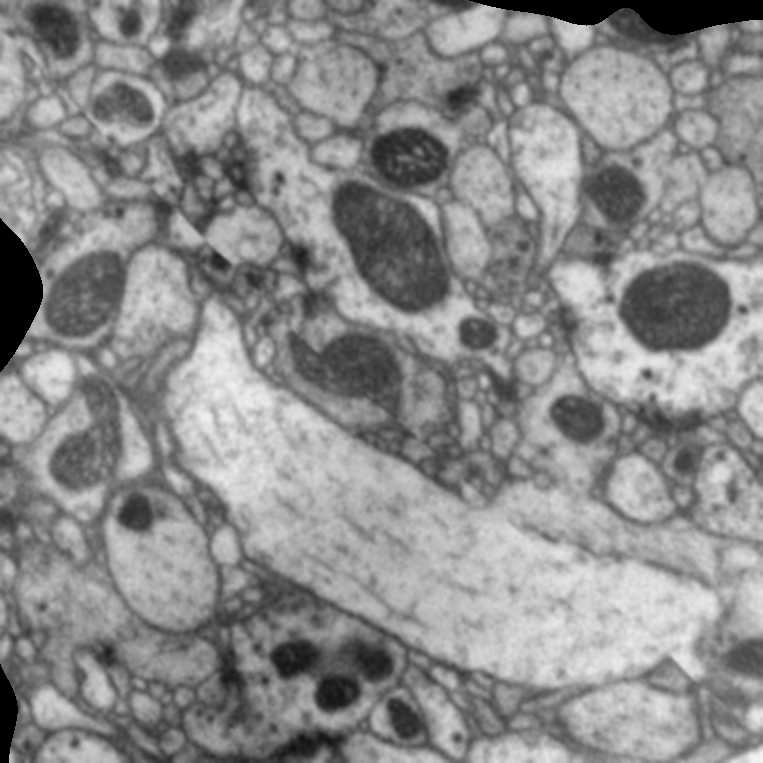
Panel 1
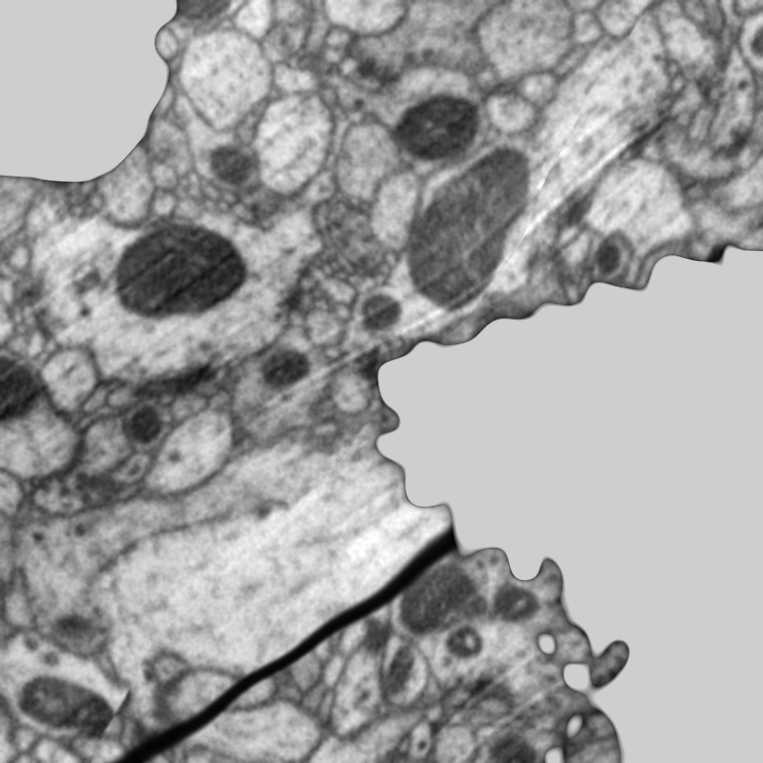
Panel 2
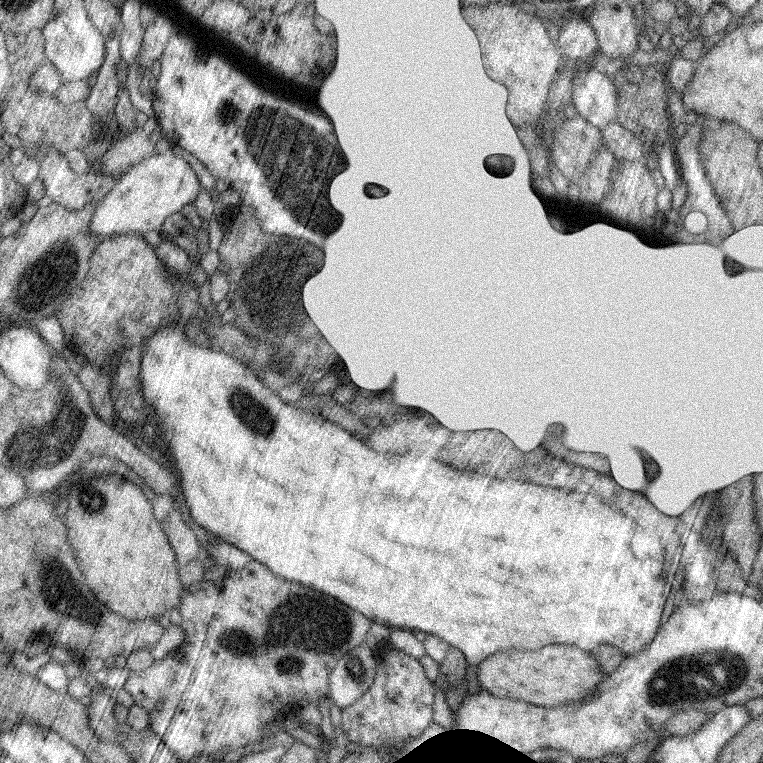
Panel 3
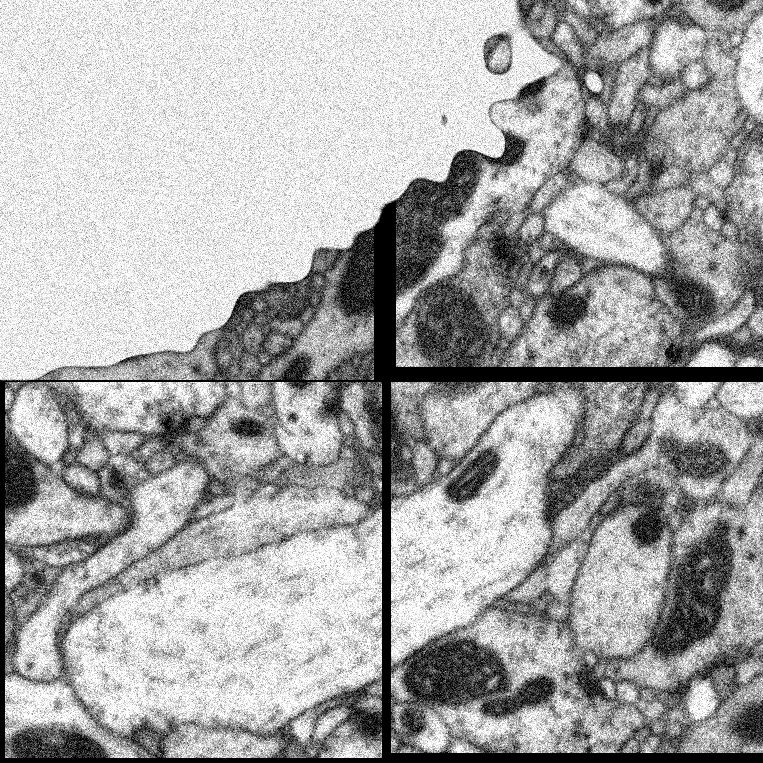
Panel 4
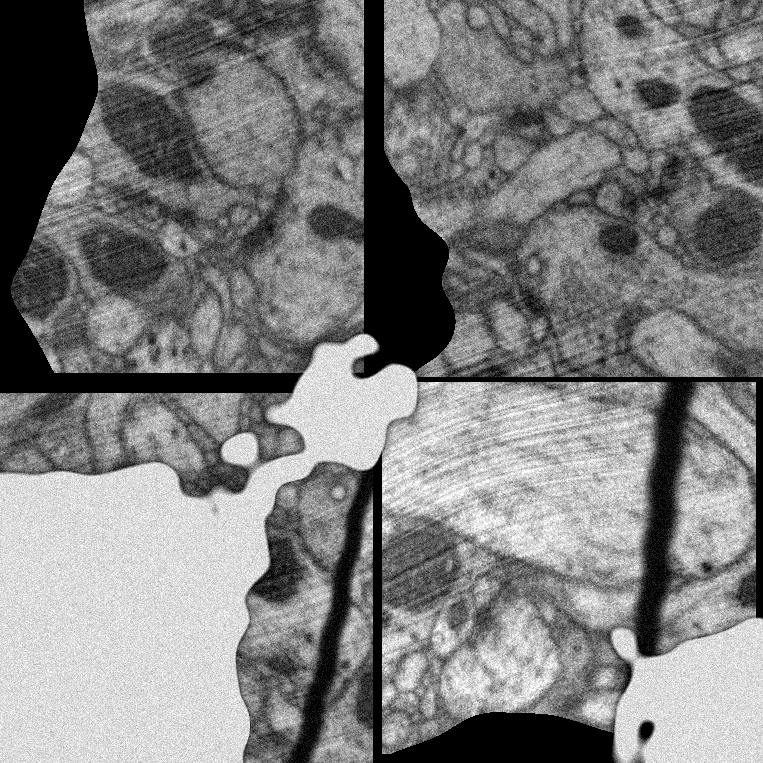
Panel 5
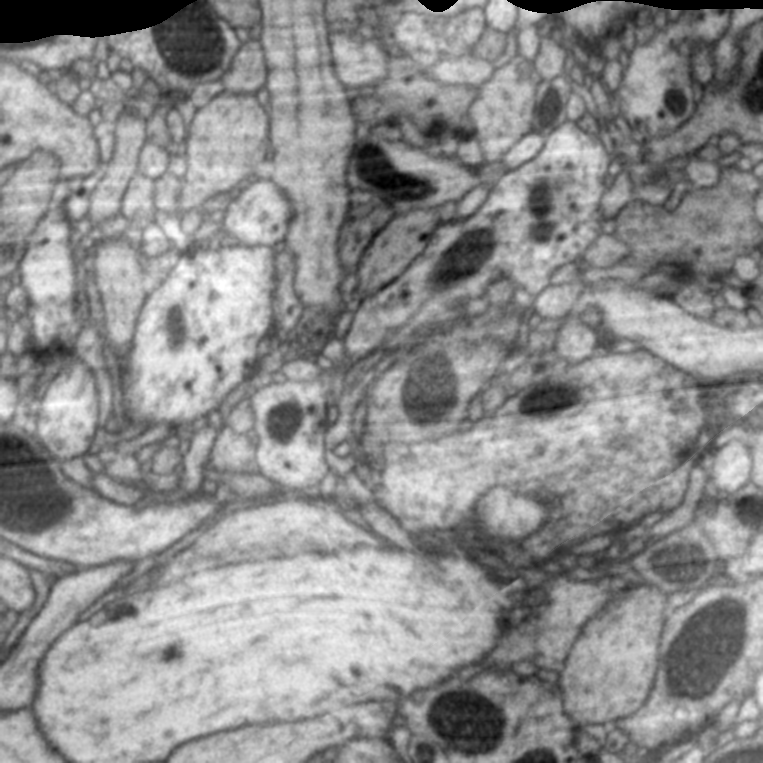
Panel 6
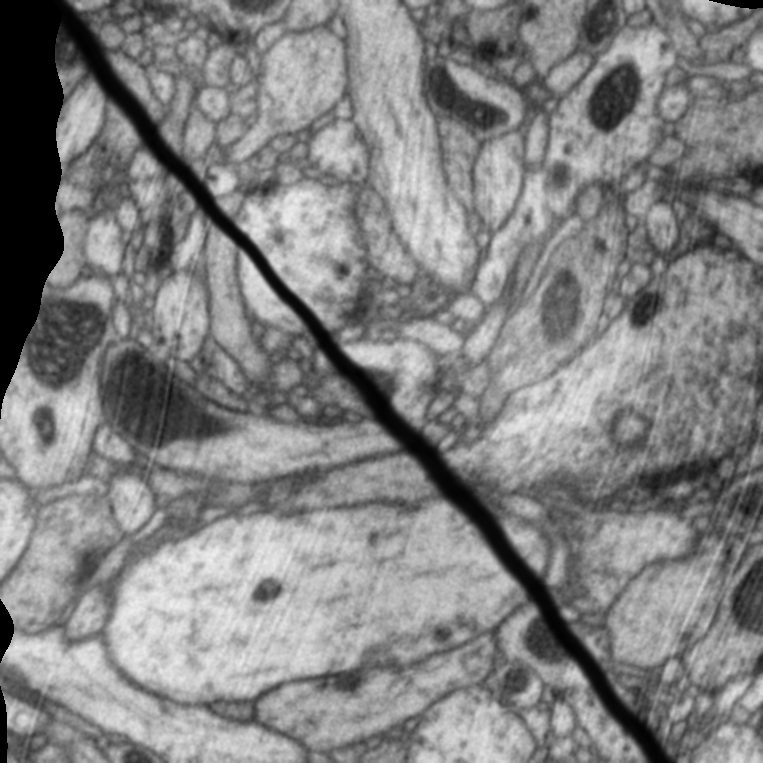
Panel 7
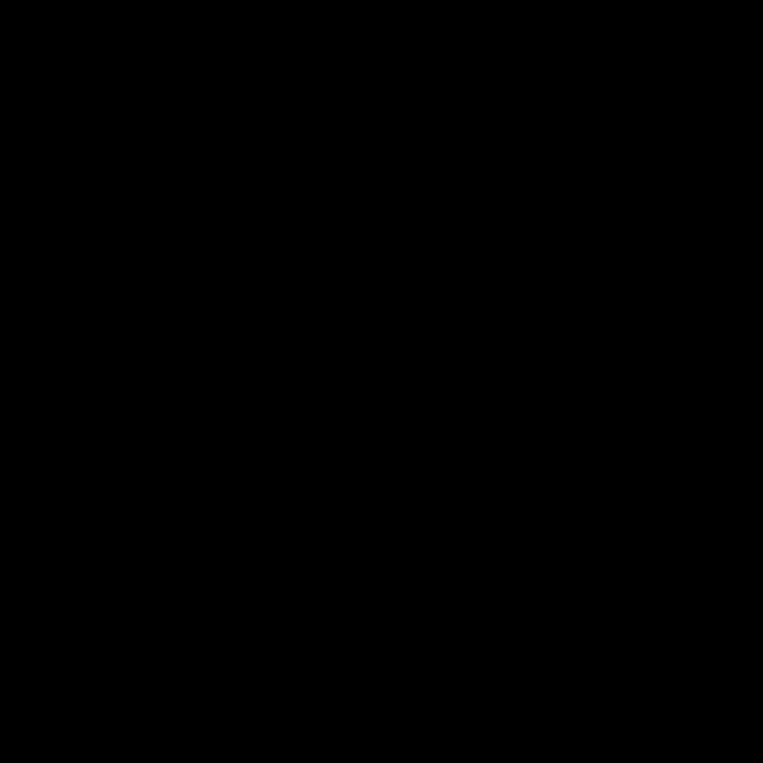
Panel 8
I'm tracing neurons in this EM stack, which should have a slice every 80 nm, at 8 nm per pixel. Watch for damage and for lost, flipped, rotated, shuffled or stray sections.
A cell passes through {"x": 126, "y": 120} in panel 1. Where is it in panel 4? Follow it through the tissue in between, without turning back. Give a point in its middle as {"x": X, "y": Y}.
{"x": 673, "y": 46}

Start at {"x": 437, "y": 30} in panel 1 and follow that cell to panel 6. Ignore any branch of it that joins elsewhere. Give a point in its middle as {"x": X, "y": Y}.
{"x": 357, "y": 59}

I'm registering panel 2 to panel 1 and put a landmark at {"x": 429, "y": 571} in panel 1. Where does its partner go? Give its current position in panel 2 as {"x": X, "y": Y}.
{"x": 402, "y": 544}

